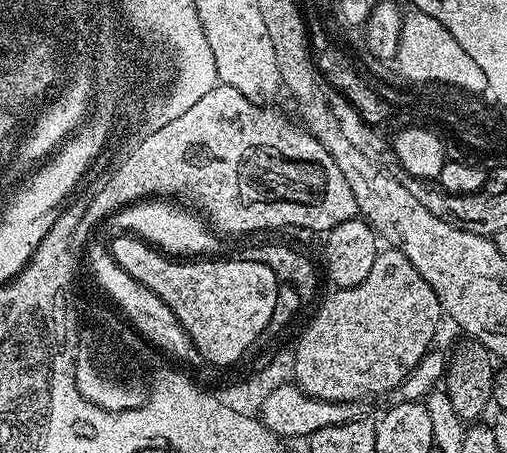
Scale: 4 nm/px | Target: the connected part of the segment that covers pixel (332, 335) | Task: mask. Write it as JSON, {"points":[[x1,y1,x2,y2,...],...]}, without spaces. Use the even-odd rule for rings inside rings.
{"points":[[384,247,377,252,374,259,374,267,370,267,370,275,366,275,366,279,362,279,362,283,358,283,349,289,336,289,325,299,320,305,320,310,312,317,312,322,304,329,304,334,300,337,300,342,294,345,296,360,294,362,294,381,299,385,300,390,307,393,309,397,317,397,320,401,355,401,364,403,367,397,380,397,391,394,393,389,399,389,402,379,406,379,406,375,410,375,410,371,414,371,414,367,422,358,433,348,432,340,436,337,436,328,442,322,442,310,438,303,438,295,434,295,434,291,430,287,430,283,426,283,426,279,422,279,422,275,418,275,414,263,410,263,410,259,406,259,406,255,402,255,402,251,391,247]]}

